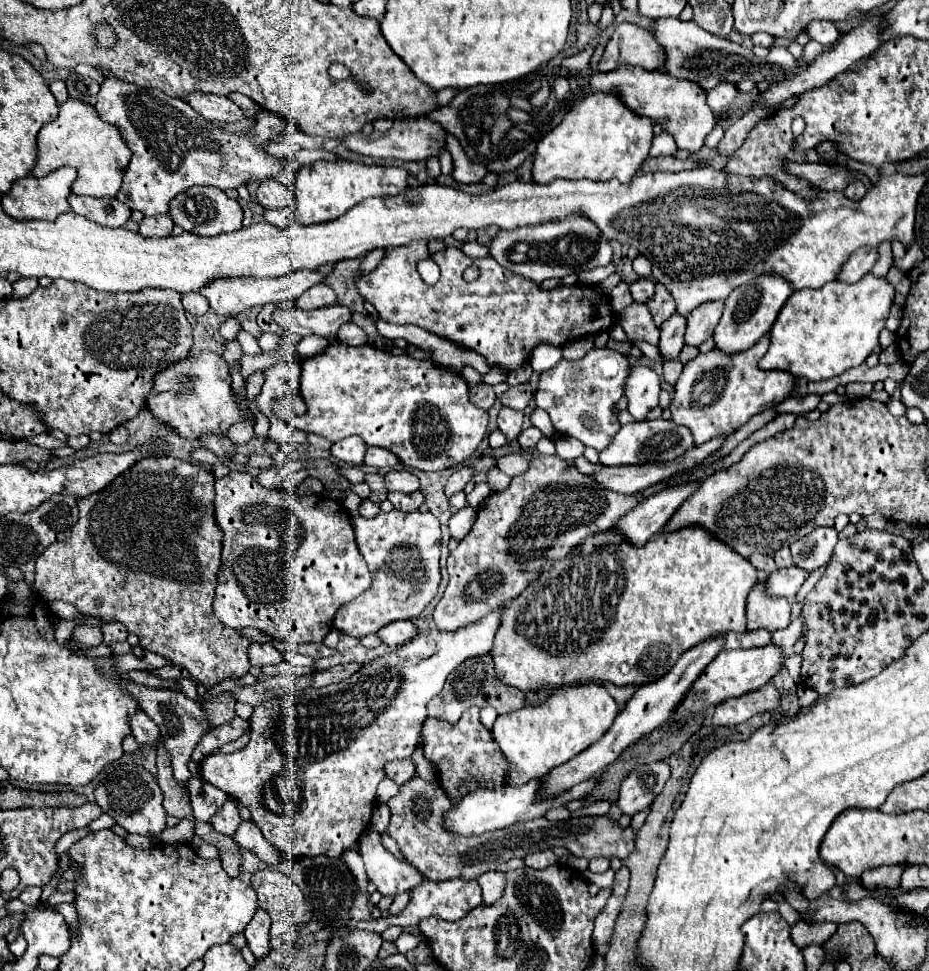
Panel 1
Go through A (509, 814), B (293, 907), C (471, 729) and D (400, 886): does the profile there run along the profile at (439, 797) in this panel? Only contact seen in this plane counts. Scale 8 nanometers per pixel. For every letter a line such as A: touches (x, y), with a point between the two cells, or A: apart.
A: touches (483, 833)
B: apart
C: touches (444, 791)
D: touches (416, 868)

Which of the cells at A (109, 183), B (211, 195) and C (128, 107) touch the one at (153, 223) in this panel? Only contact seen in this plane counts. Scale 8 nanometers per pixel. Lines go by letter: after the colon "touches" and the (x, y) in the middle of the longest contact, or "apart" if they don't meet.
A: apart
B: touches (171, 218)
C: touches (156, 215)

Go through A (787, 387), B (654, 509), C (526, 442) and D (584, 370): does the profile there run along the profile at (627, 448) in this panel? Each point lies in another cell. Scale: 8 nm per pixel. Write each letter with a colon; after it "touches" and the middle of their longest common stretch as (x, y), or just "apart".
A: touches (686, 427)
B: apart
C: apart
D: touches (610, 439)

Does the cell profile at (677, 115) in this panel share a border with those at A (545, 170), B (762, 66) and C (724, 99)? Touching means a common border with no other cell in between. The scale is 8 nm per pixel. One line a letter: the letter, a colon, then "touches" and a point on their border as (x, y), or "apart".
A: touches (628, 108)
B: touches (684, 79)
C: touches (709, 106)

